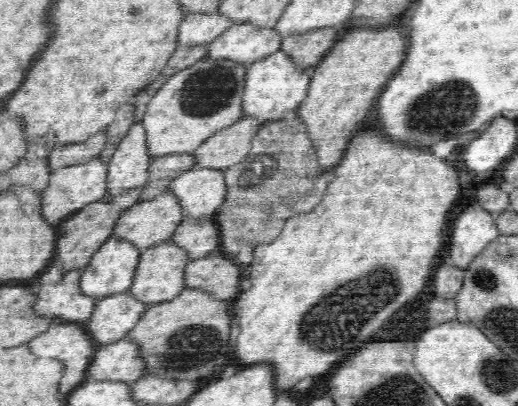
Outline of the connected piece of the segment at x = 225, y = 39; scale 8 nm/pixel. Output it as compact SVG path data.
M235 23L208 44L208 58L251 64L275 54L282 45L282 33L275 27Z

